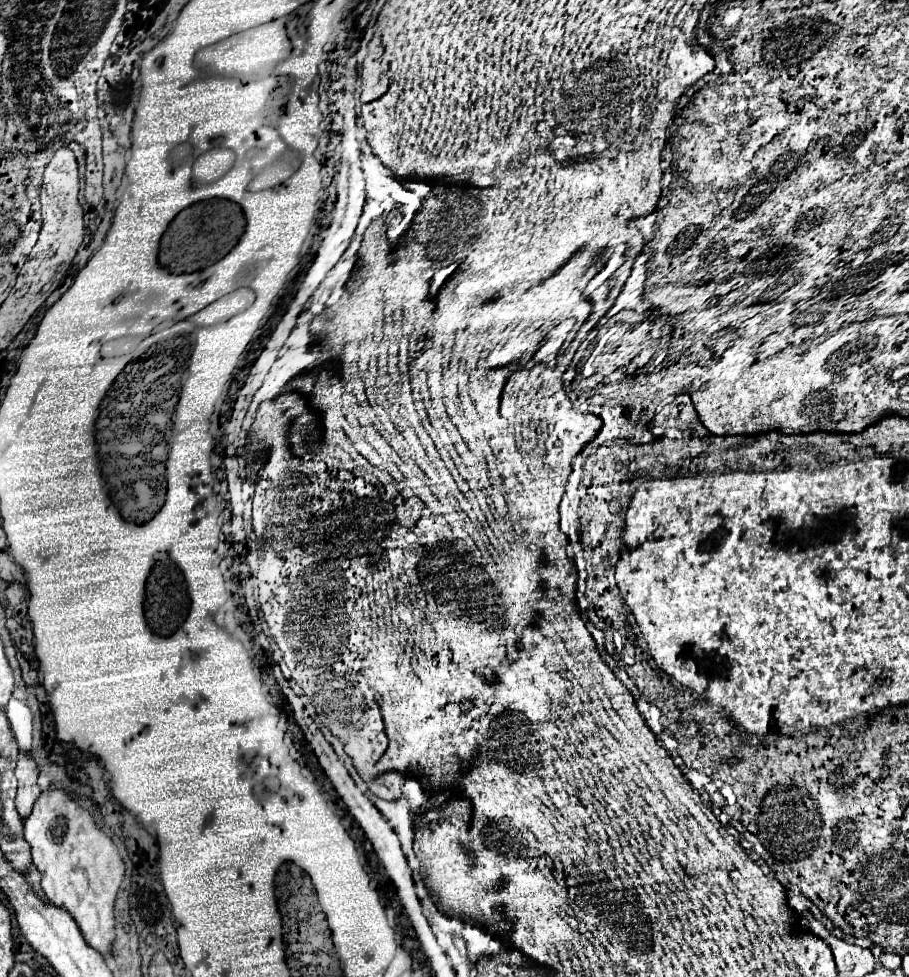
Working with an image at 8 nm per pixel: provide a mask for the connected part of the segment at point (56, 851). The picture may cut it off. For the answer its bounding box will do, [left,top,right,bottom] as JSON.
[23,784,125,954]

